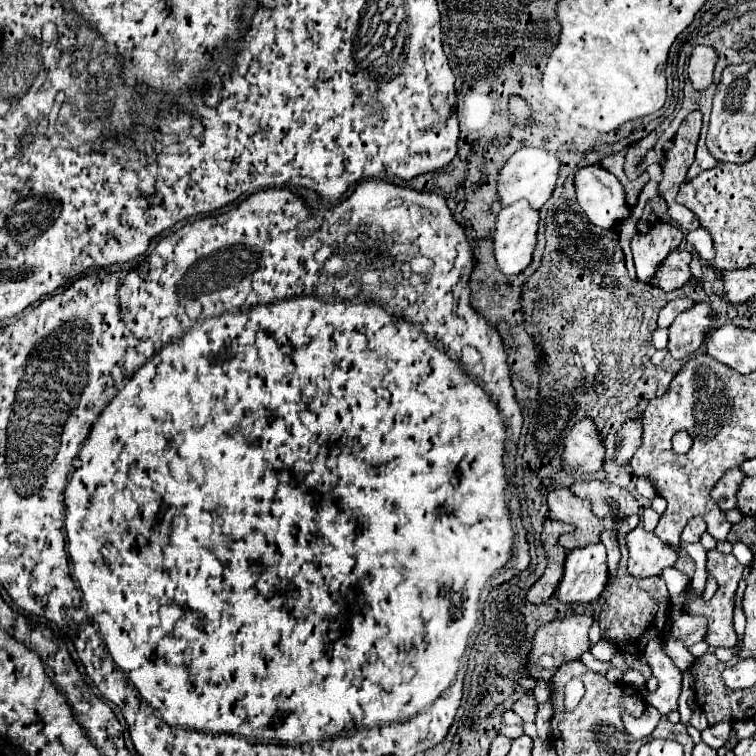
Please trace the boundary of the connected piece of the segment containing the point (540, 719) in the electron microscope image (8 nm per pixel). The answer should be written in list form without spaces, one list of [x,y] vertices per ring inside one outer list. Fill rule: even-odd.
[[[550,703],[539,705],[535,719],[535,725],[538,731],[538,737],[542,741],[548,740],[550,738],[552,715],[553,707]]]

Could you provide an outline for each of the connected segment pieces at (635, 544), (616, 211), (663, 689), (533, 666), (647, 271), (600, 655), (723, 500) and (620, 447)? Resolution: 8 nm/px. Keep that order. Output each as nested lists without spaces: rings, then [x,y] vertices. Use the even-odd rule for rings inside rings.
[[[640,525],[626,535],[626,547],[630,553],[628,573],[634,577],[660,575],[662,569],[674,567],[678,551],[662,543],[654,533],[644,531]]]
[[[582,167],[574,177],[574,187],[582,211],[594,225],[608,229],[616,221],[628,217],[624,189],[620,181],[604,167]]]
[[[652,640],[644,649],[643,658],[652,669],[652,675],[658,679],[658,689],[646,697],[650,705],[654,705],[662,715],[678,709],[678,697],[682,689],[682,673],[674,665],[674,661],[666,655],[663,642]]]
[[[572,613],[568,617],[556,617],[546,625],[540,625],[532,639],[532,651],[528,653],[526,671],[536,681],[550,681],[558,667],[566,661],[580,659],[580,655],[588,649],[588,631],[592,627],[592,615],[586,613]]]
[[[664,219],[654,221],[646,233],[636,233],[632,237],[630,247],[632,247],[632,255],[634,255],[638,281],[648,283],[654,277],[656,267],[682,241],[684,241],[684,231],[678,227],[672,227]]]
[[[602,639],[590,649],[590,653],[592,653],[598,661],[606,661],[606,663],[614,657],[616,651],[618,651],[618,647],[616,647],[612,641],[602,641]]]
[[[728,469],[724,477],[714,485],[712,489],[712,499],[722,511],[734,509],[736,507],[736,489],[740,481],[744,479],[744,473],[740,469]]]
[[[630,419],[626,421],[618,433],[616,433],[616,451],[614,451],[614,463],[618,463],[622,469],[630,463],[634,453],[638,451],[638,445],[642,445],[642,419]]]

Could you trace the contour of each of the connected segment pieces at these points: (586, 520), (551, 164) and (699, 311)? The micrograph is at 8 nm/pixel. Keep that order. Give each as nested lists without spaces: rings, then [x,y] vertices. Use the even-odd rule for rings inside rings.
[[[566,487],[548,493],[548,509],[550,519],[564,521],[576,527],[572,533],[564,533],[560,537],[560,545],[564,549],[576,549],[596,543],[600,539],[600,533],[612,527],[612,521],[594,517],[594,513],[590,511],[590,501],[572,495]]]
[[[536,147],[518,149],[498,173],[496,191],[498,191],[498,199],[500,199],[502,207],[512,205],[518,199],[526,199],[532,209],[540,209],[546,203],[546,199],[552,195],[558,167],[560,167],[560,161],[556,157],[550,157],[550,153],[546,153],[542,149],[536,149]]]
[[[696,303],[686,313],[680,313],[668,327],[668,353],[674,359],[690,357],[706,337],[710,329],[710,307]]]

